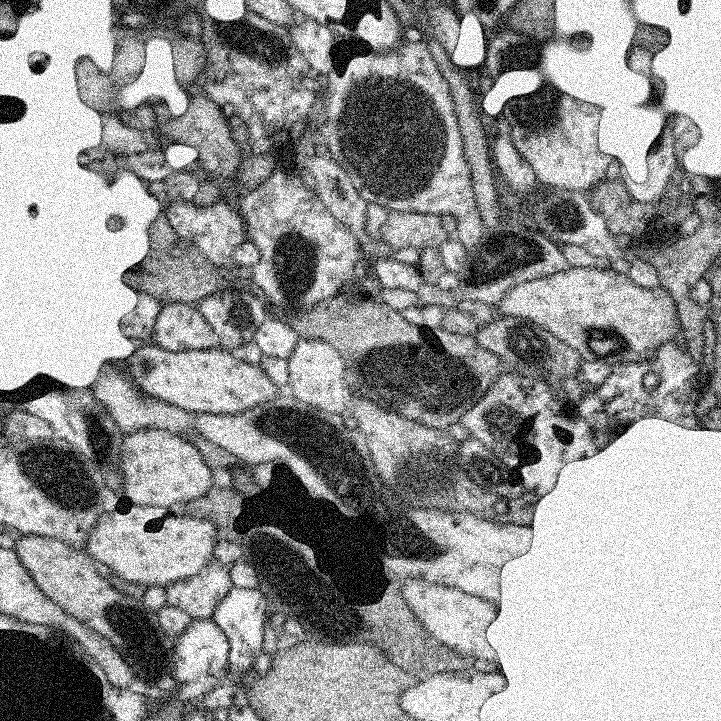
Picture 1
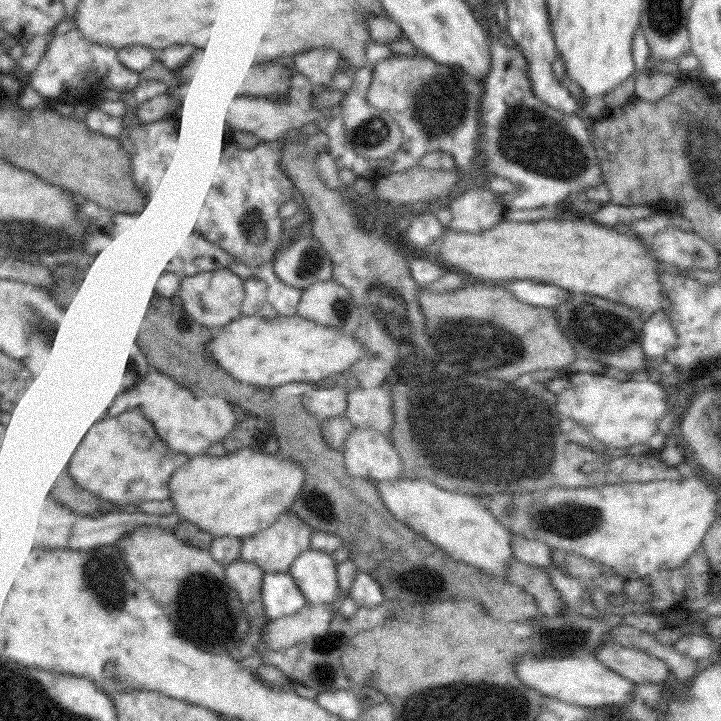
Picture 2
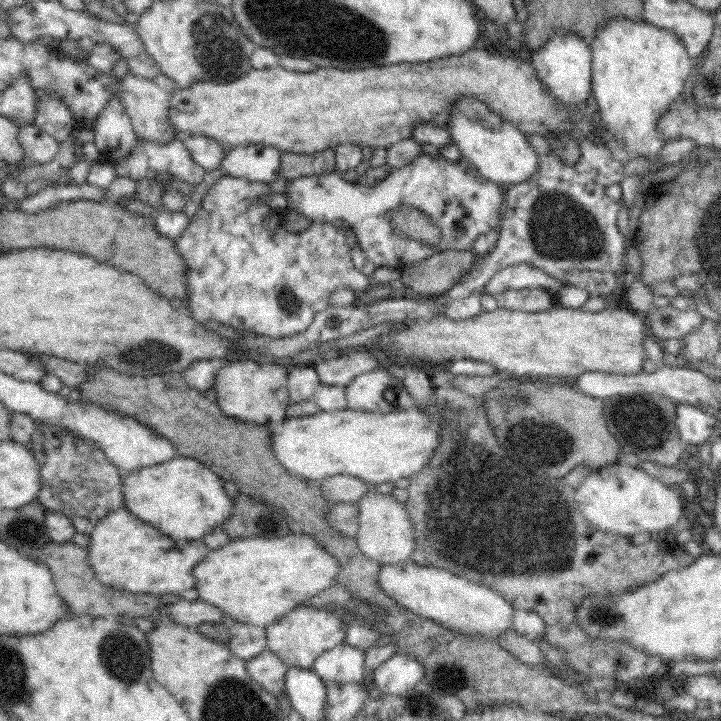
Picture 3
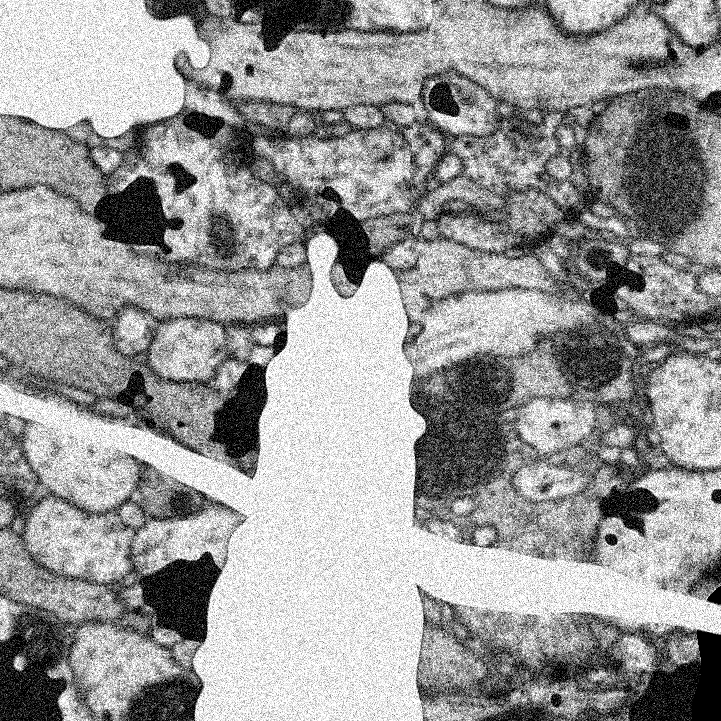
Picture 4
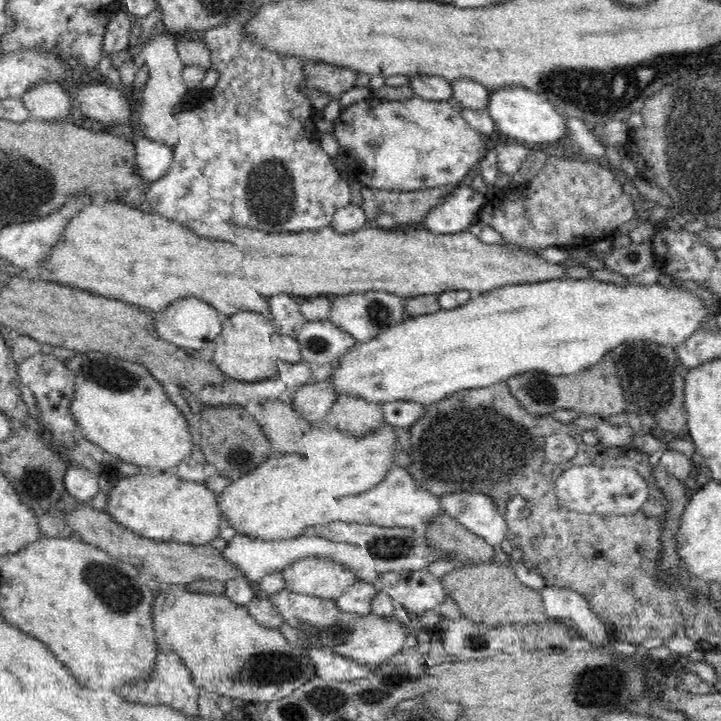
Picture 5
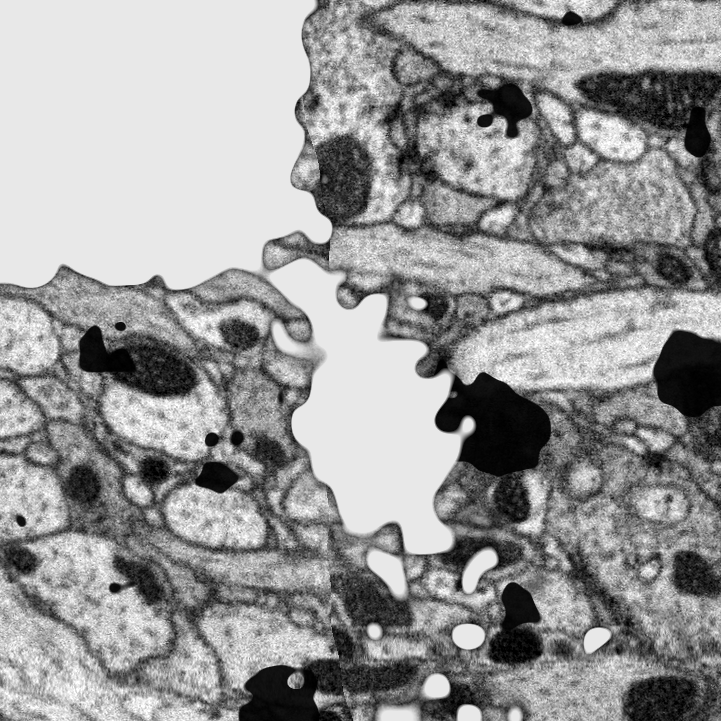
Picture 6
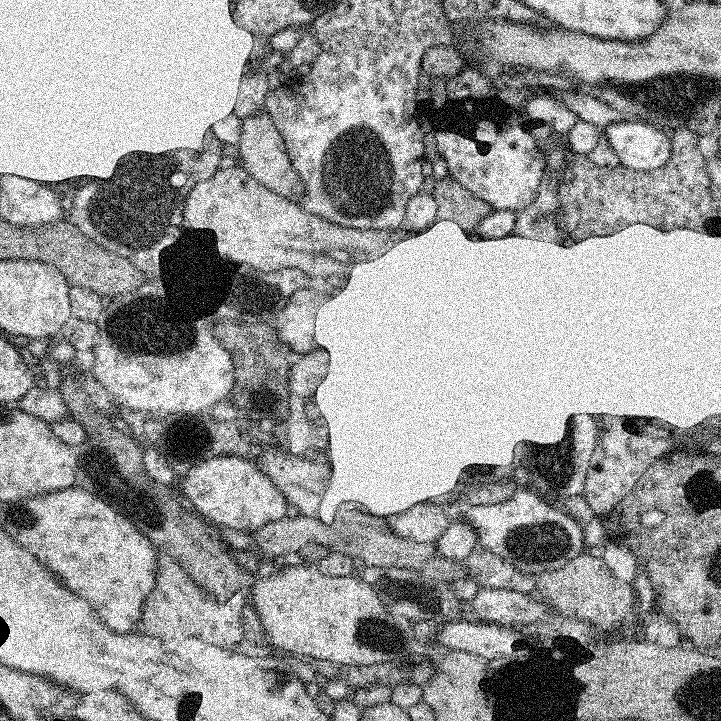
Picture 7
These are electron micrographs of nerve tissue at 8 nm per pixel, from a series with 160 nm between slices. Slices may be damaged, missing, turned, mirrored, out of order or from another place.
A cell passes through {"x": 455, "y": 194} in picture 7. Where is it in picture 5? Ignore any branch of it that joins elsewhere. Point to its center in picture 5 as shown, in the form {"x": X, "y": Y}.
{"x": 407, "y": 207}

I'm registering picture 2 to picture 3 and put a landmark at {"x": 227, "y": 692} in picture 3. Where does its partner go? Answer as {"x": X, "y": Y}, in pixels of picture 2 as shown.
{"x": 212, "y": 596}

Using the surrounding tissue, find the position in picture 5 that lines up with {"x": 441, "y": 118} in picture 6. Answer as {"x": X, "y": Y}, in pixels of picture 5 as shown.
{"x": 374, "y": 115}

